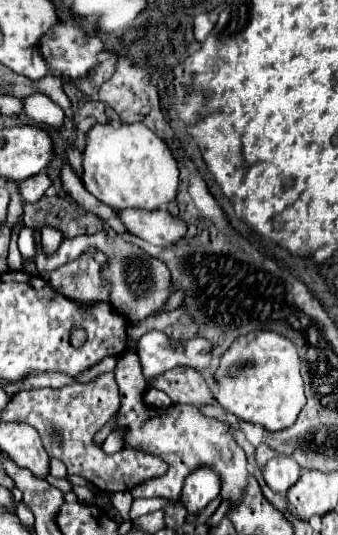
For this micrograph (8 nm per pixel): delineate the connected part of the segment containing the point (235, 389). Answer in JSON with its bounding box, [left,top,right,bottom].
[214,332,306,432]

